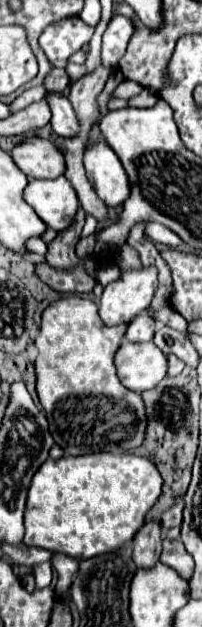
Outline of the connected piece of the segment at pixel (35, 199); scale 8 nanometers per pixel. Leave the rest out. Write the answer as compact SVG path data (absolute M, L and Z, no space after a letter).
M63 175L57 179L29 179L23 199L35 209L41 221L55 231L71 225L79 207L75 189Z

